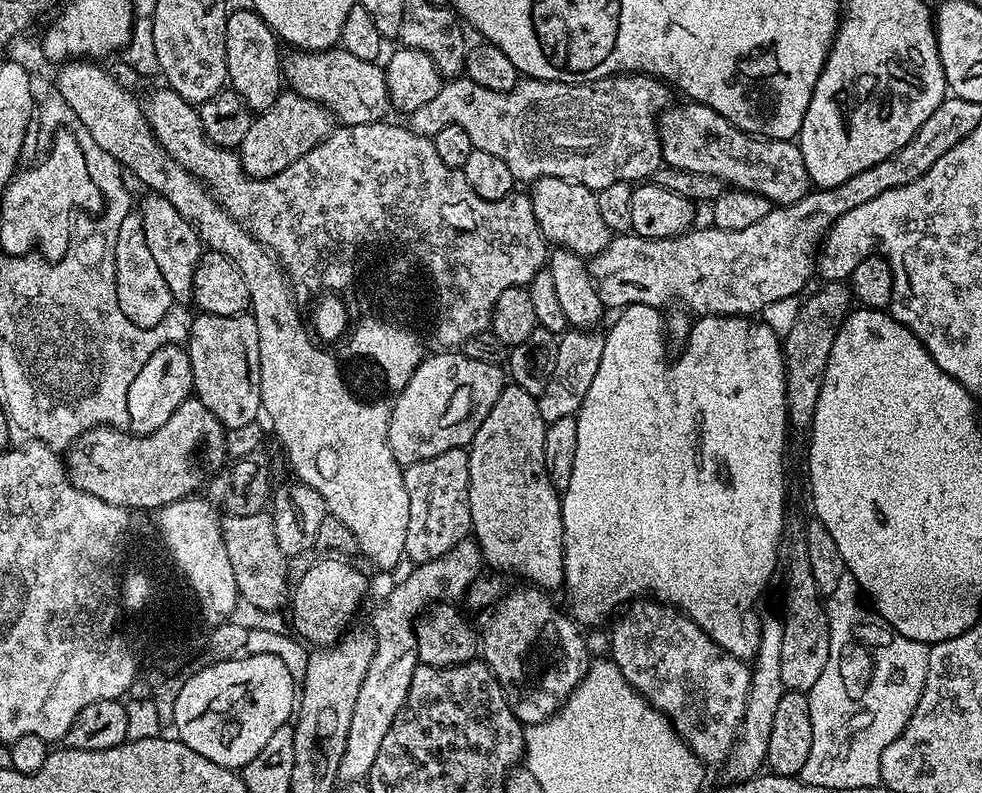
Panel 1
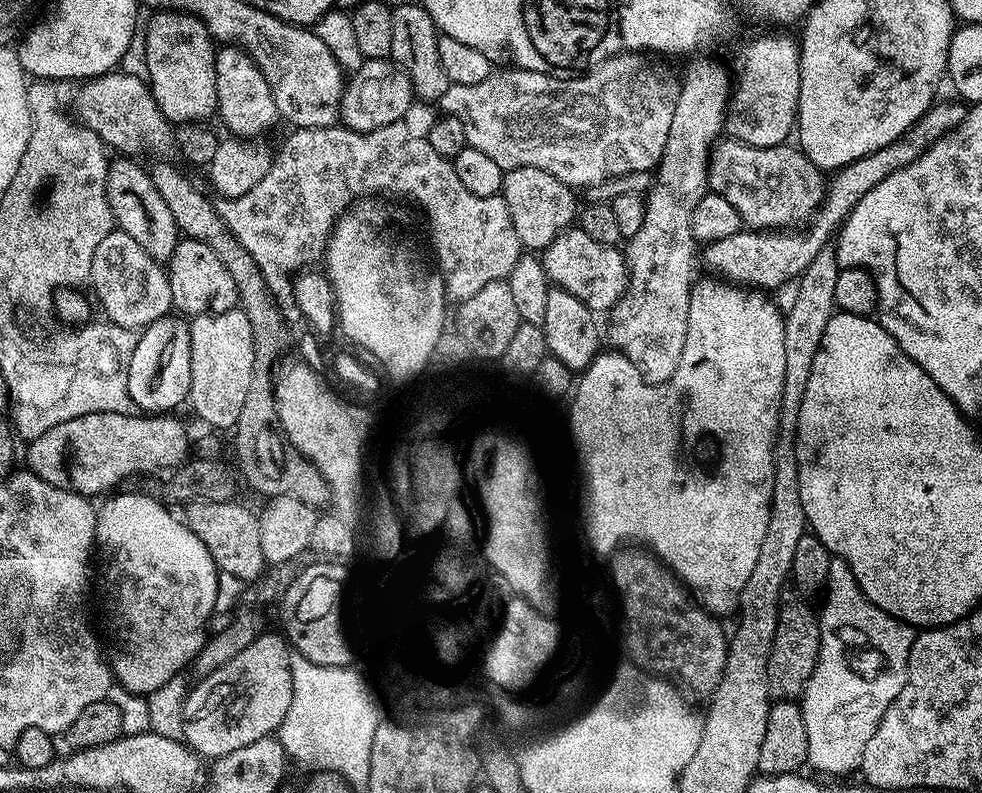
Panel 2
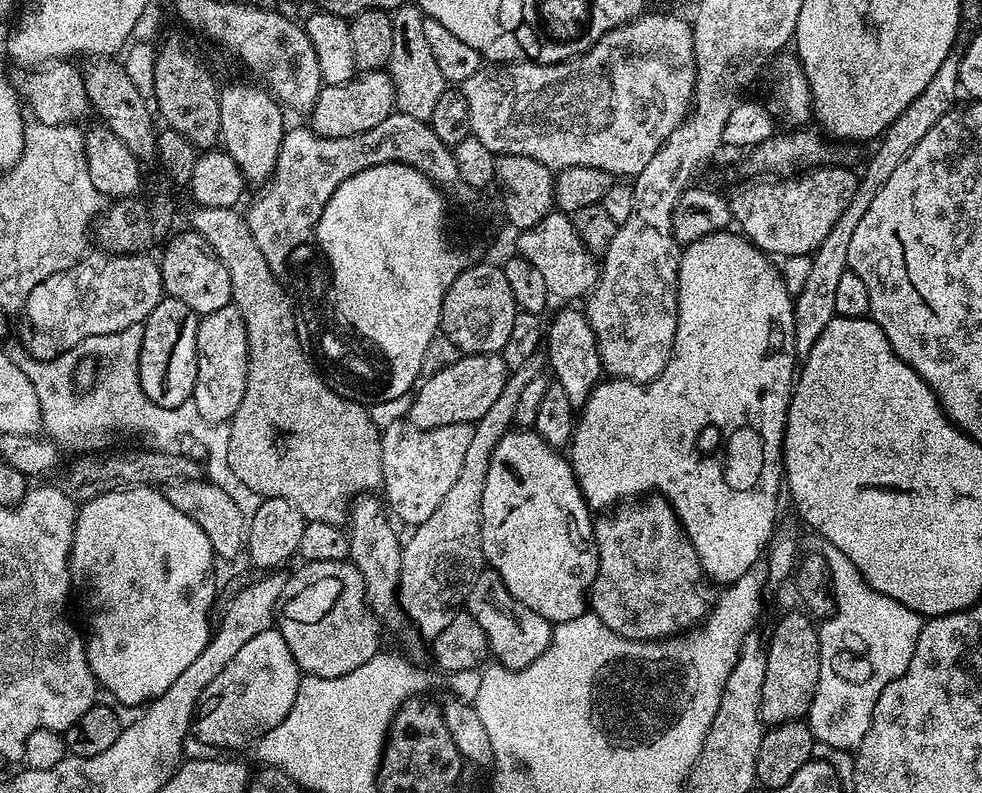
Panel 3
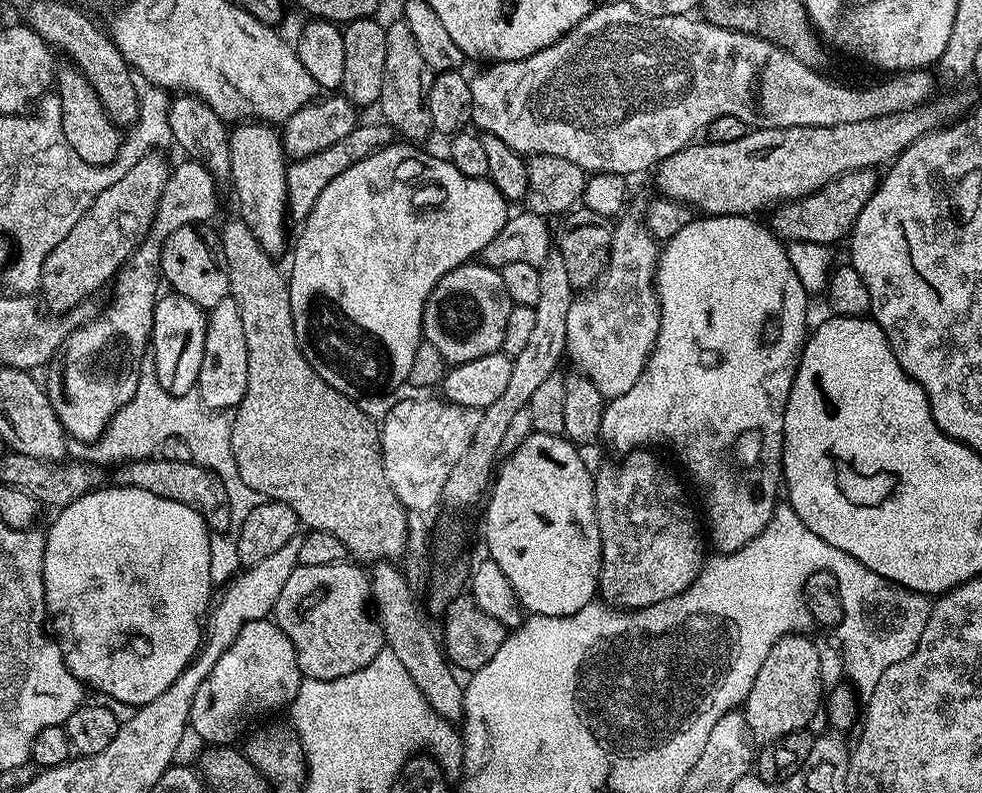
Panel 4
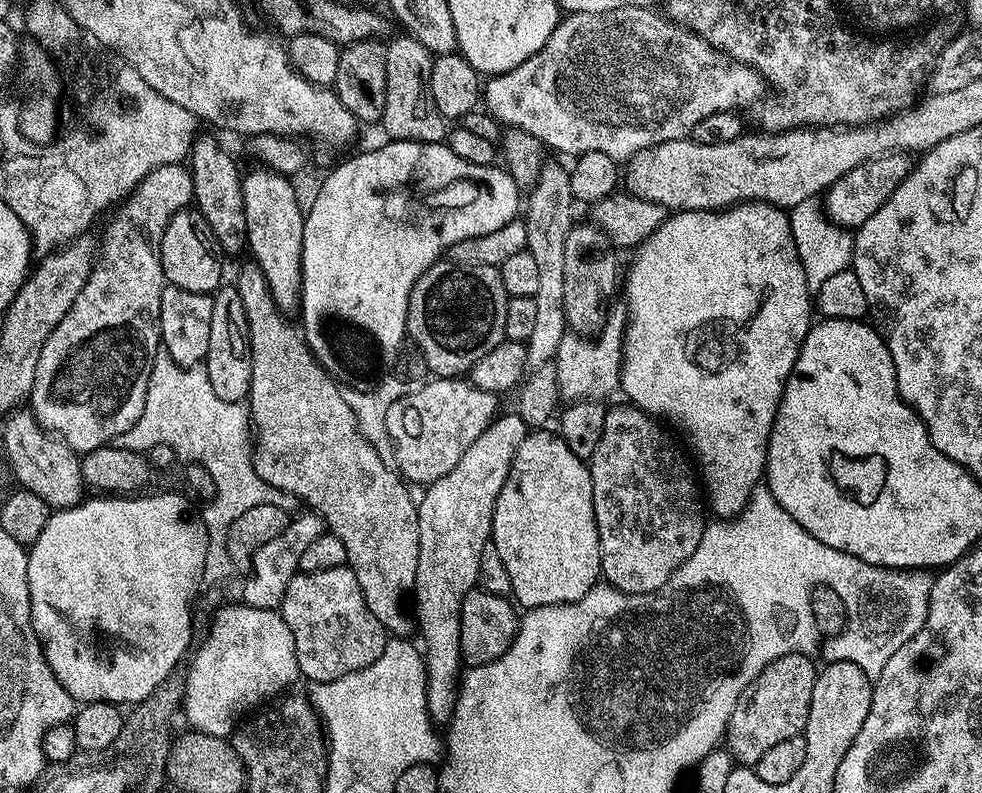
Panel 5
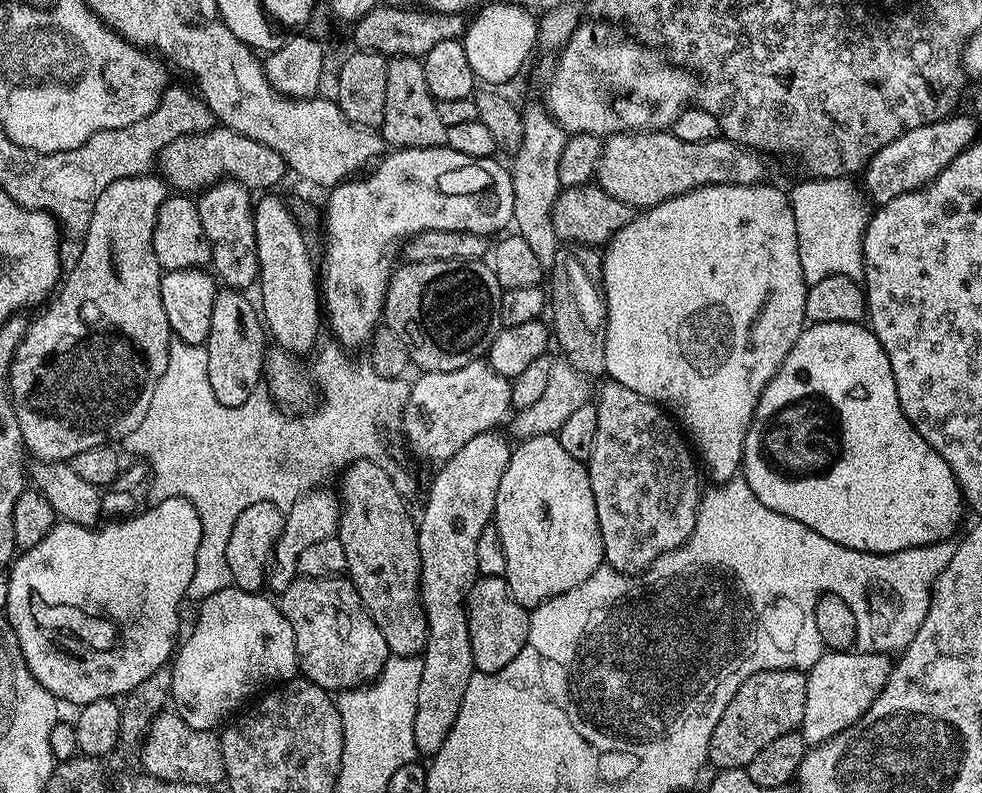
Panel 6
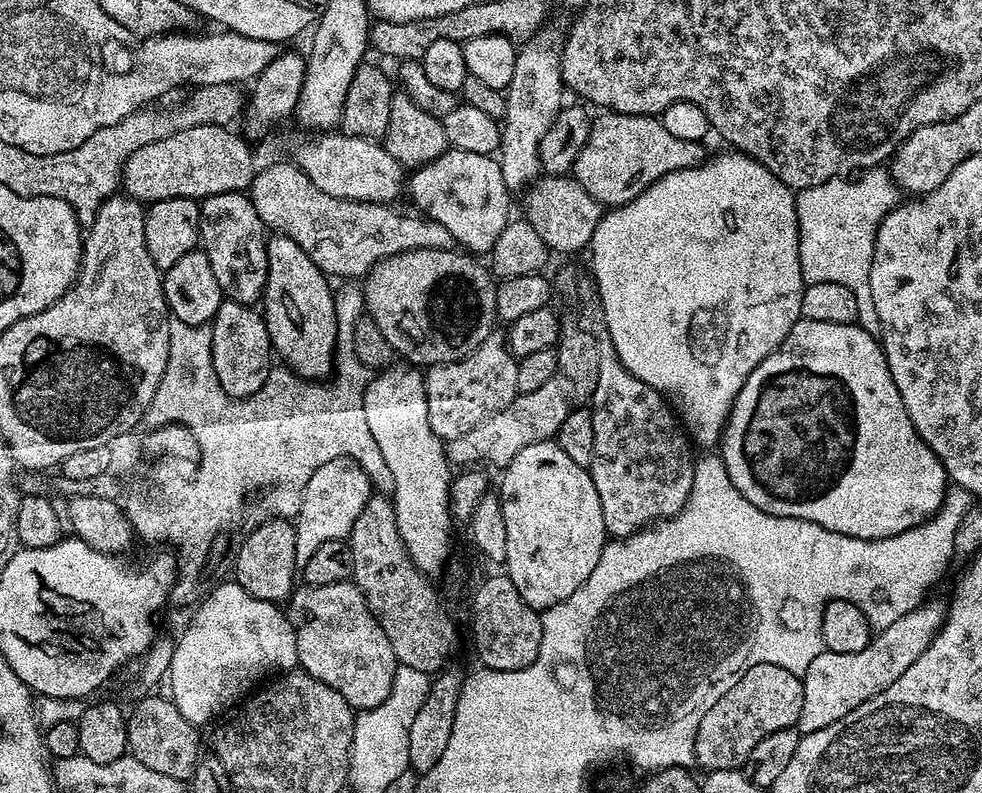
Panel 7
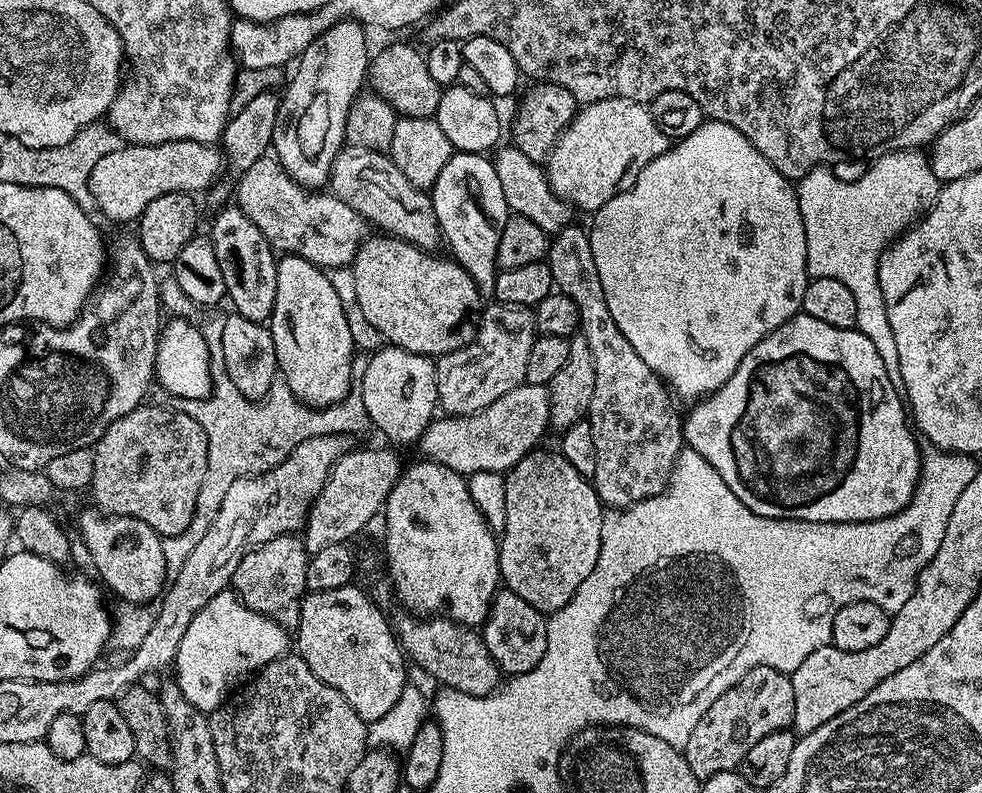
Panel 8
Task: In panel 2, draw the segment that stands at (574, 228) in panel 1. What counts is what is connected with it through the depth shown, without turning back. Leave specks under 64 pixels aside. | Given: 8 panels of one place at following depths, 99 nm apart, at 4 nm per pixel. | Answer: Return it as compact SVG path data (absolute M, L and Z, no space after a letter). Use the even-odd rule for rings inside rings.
M526 166L505 171L502 195L512 215L512 229L518 234L525 249L543 250L555 236L560 236L573 227L577 193L546 170Z

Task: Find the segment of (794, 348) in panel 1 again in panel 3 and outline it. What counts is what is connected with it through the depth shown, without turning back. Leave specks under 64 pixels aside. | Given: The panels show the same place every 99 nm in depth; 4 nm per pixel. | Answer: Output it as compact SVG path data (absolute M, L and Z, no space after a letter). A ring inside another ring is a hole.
M953 54L946 58L946 62L942 62L942 66L938 66L938 74L930 78L926 90L922 90L922 94L918 94L918 98L914 98L914 102L910 102L910 106L902 110L902 114L898 114L898 118L886 129L882 139L875 145L876 153L869 158L864 173L862 171L859 173L854 198L850 198L850 206L842 210L842 215L838 218L838 222L834 222L830 234L822 238L822 242L812 253L812 266L806 286L802 286L802 290L794 298L794 338L797 357L807 356L814 342L818 342L818 334L826 330L826 326L836 315L834 294L838 287L838 278L842 278L842 274L848 268L850 241L858 222L866 215L866 210L870 210L870 202L874 202L878 190L886 186L890 174L894 174L894 170L904 161L906 154L910 154L910 150L914 150L914 146L922 142L922 137L930 131L930 126L934 126L934 122L938 122L938 118L942 118L950 109L957 107L956 92L960 91L960 56Z

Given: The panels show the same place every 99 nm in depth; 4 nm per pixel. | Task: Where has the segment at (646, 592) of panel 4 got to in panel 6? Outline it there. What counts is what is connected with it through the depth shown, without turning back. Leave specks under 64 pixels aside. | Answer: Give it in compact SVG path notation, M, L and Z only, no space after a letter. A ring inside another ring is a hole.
M608 380L598 388L594 403L598 410L598 434L594 438L594 454L590 454L586 467L590 490L594 490L598 526L602 530L604 559L607 567L639 574L645 572L662 554L680 548L690 538L702 495L700 476L696 473L697 461L677 421L661 405L630 390L630 386Z

